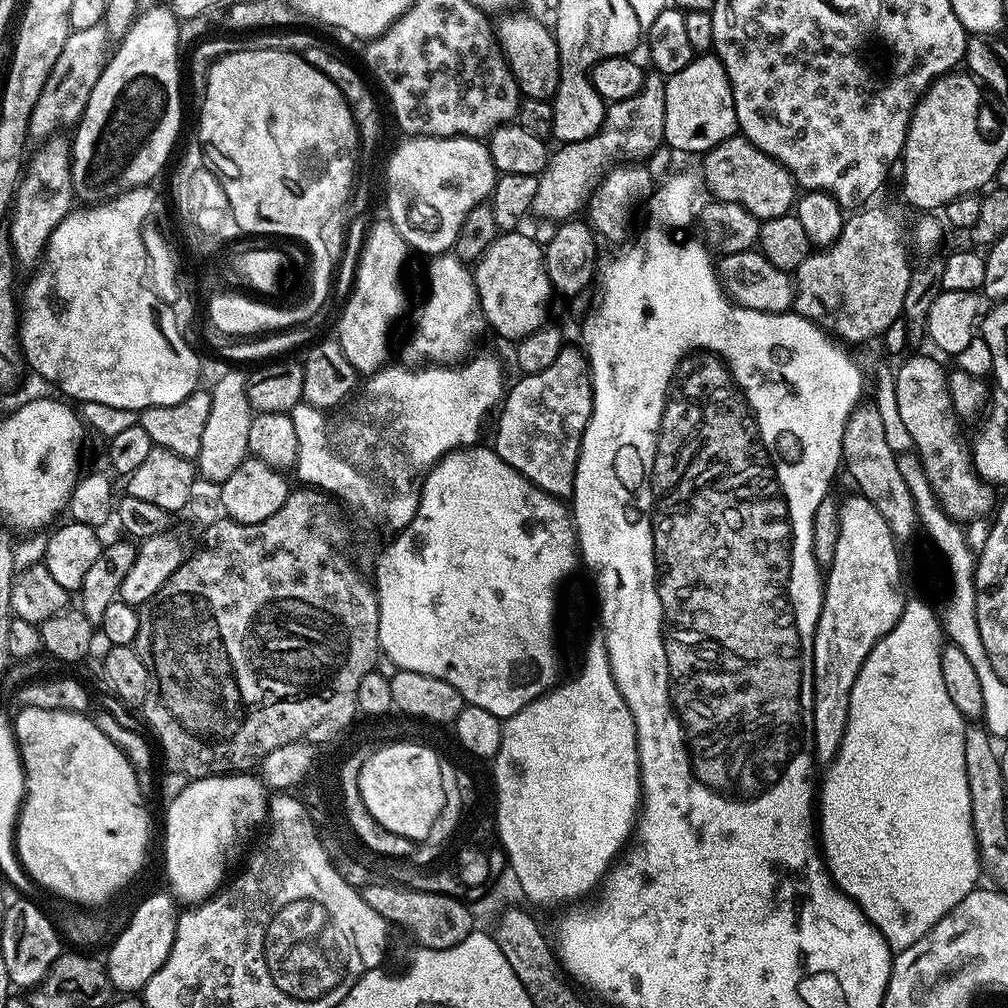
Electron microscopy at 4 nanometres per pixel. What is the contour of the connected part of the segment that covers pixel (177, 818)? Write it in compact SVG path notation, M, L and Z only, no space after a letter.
M229 774L193 779L182 790L182 794L167 801L168 813L164 816L164 872L172 887L171 895L177 901L185 900L185 905L195 906L209 896L216 895L225 883L228 859L239 846L244 832L250 831L255 824L265 823L270 796L265 785L253 776Z

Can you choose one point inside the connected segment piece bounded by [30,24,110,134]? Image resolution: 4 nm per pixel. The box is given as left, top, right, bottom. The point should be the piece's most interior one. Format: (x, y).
(63, 100)

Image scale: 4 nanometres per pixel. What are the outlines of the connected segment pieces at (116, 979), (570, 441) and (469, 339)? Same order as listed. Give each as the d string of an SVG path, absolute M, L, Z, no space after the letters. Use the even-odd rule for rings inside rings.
M171 895L148 896L136 908L136 913L128 920L128 925L120 932L120 937L112 944L108 952L106 967L108 982L120 994L136 994L158 974L170 954L170 946L176 933L178 908ZM173 904L173 905L172 905Z
M564 346L546 370L521 375L520 381L513 388L511 385L507 389L499 409L500 425L496 428L496 444L494 443L494 451L510 467L518 470L518 474L522 474L534 486L557 498L571 497L574 490L576 459L592 413L592 371L588 369L587 355L579 347L576 348Z
M441 254L439 256L431 257L427 261L428 264L428 301L425 302L424 305L420 308L420 317L416 320L416 329L412 332L412 341L409 342L408 345L404 348L404 360L403 363L408 366L412 366L415 360L428 360L424 362L431 362L436 366L452 366L455 360L463 361L465 357L469 355L468 351L472 348L472 343L476 340L476 335L479 334L480 331L485 331L486 321L484 319L484 311L482 310L482 306L480 305L480 299L478 298L478 290L476 289L476 277L474 275L473 269L469 267L467 263L463 260L459 260L455 254Z

